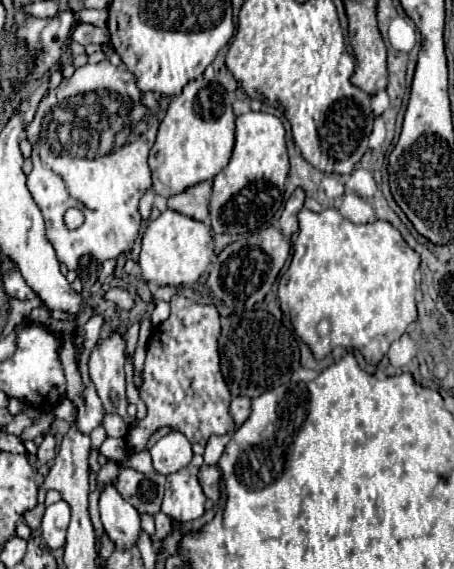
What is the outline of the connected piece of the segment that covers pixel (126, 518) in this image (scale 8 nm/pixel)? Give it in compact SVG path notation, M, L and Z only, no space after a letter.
M113 484L105 486L99 498L101 522L115 546L137 546L141 536L139 512L121 498Z

